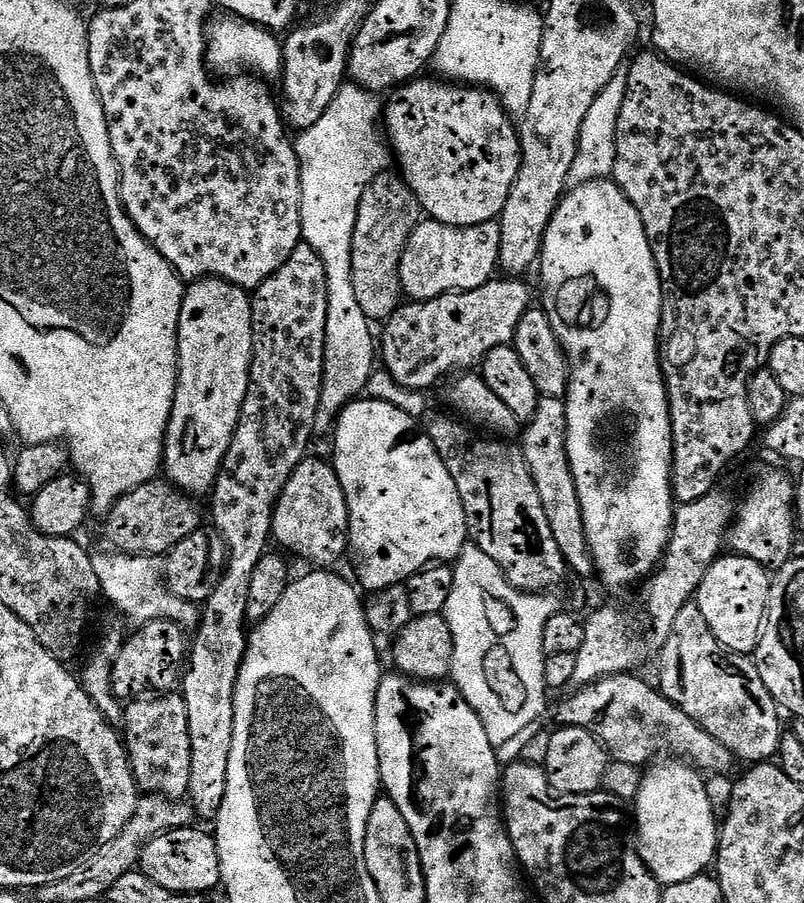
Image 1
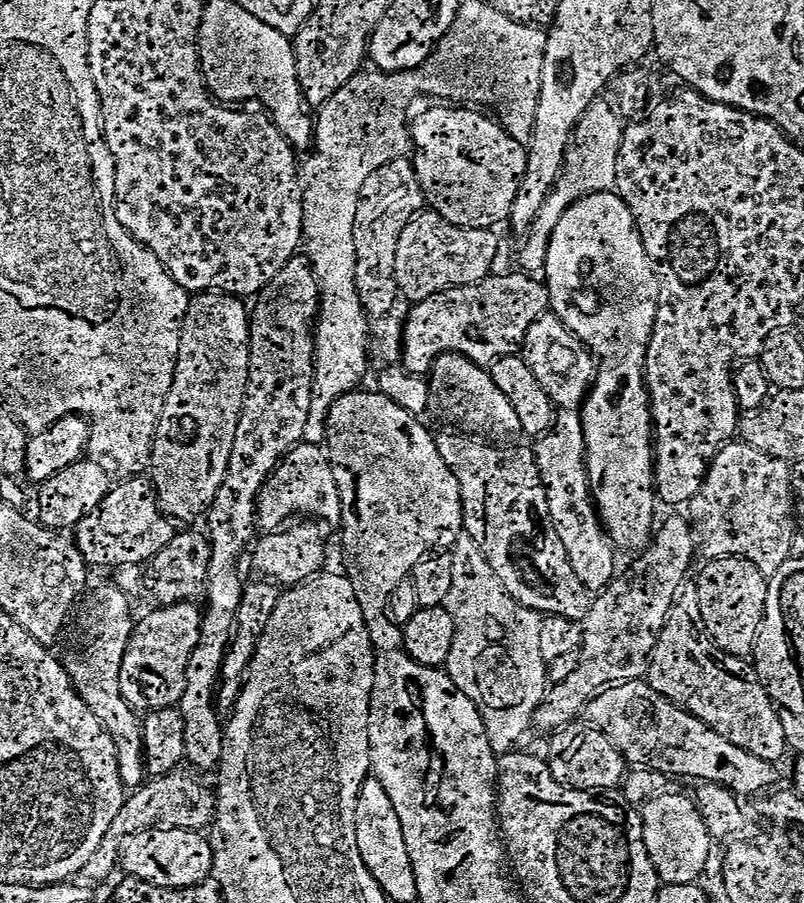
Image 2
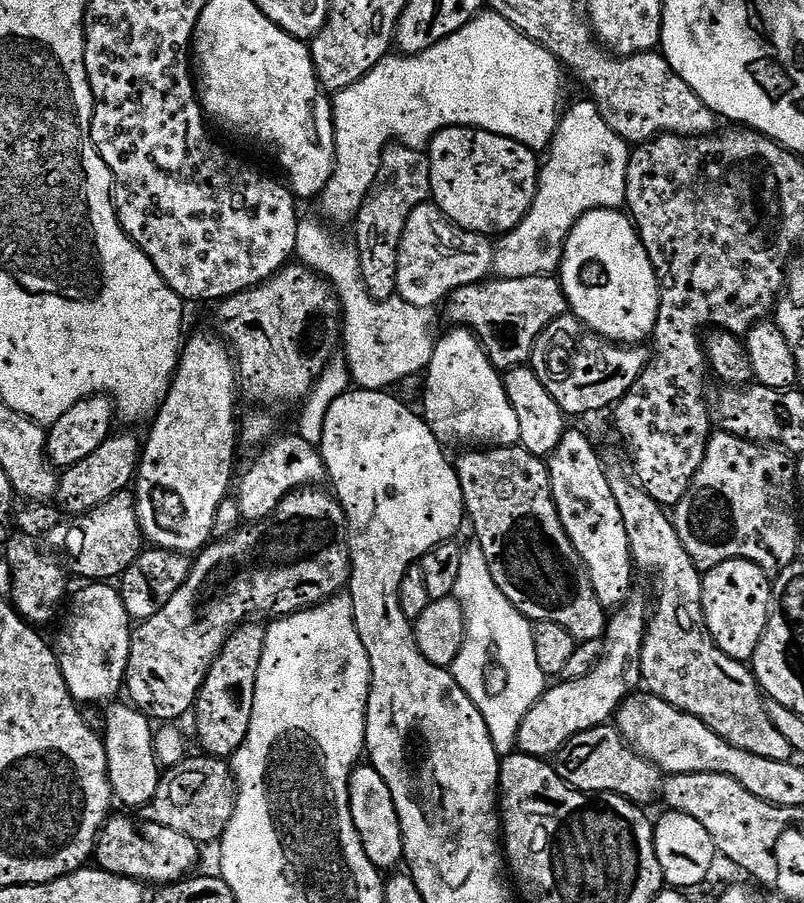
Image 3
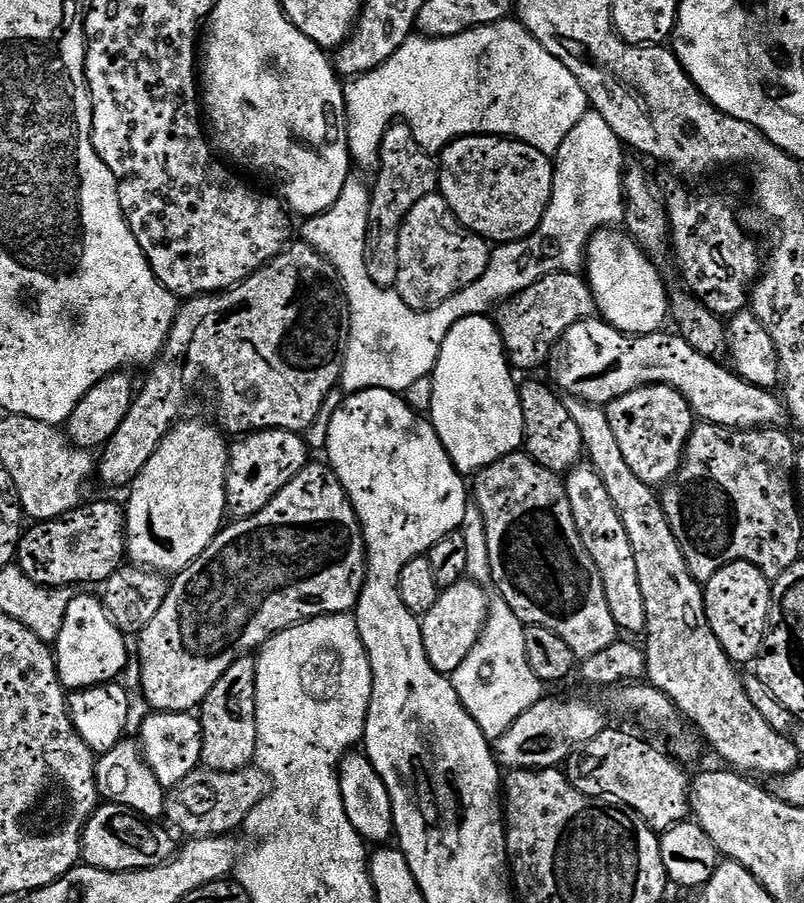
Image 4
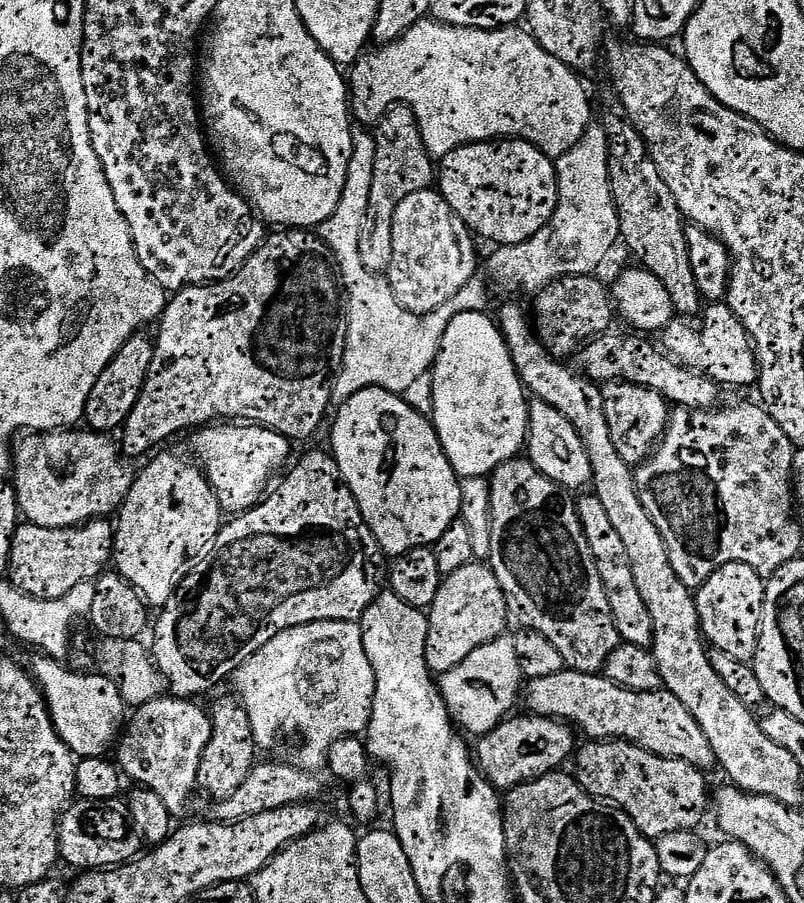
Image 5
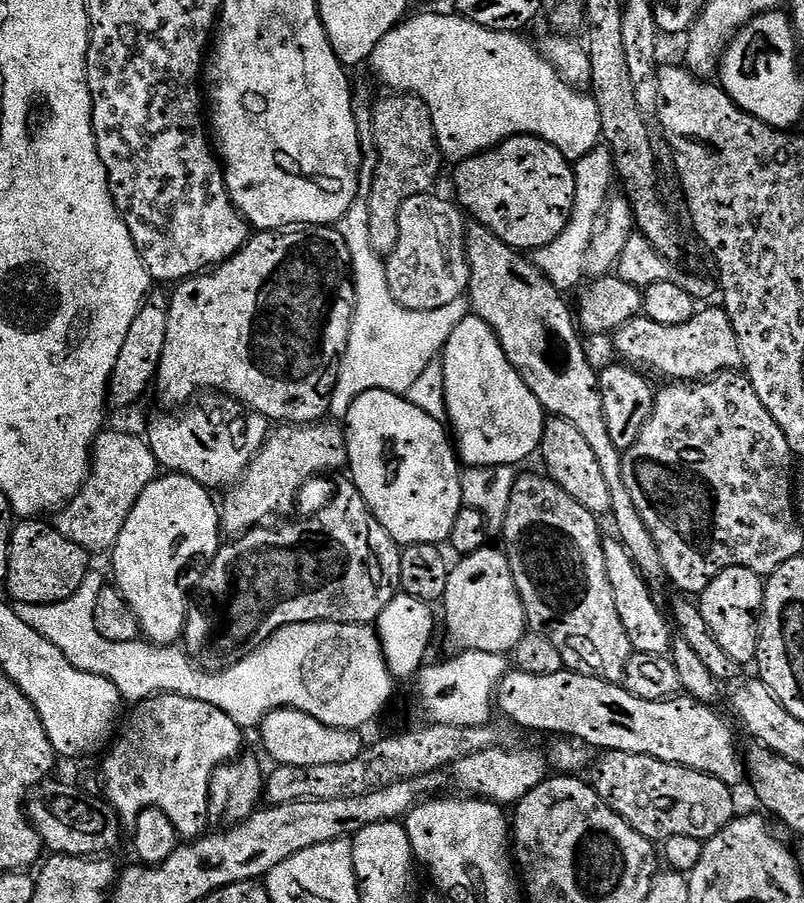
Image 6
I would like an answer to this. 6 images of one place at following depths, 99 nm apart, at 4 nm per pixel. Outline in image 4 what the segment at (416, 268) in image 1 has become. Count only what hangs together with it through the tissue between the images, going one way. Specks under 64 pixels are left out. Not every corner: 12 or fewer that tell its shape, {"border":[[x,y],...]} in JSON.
{"border":[[443,196],[400,228],[395,292],[432,308],[486,270],[489,241]]}

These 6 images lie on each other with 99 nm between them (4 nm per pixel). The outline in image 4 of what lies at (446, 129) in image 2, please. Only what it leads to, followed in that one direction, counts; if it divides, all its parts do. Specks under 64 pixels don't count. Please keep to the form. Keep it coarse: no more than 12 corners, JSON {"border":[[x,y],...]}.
{"border":[[502,136],[439,153],[438,192],[493,245],[538,230],[553,161]]}

